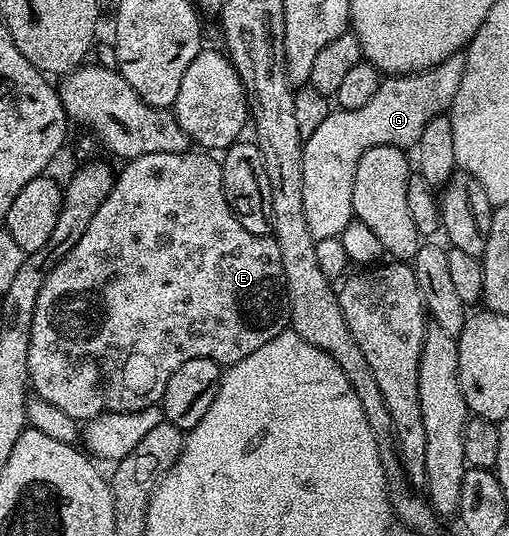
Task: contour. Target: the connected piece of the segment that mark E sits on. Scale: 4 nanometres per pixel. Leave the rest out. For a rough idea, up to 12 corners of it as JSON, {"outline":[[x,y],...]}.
{"outline":[[221,161],[117,171],[42,281],[33,393],[158,406],[287,329]]}

